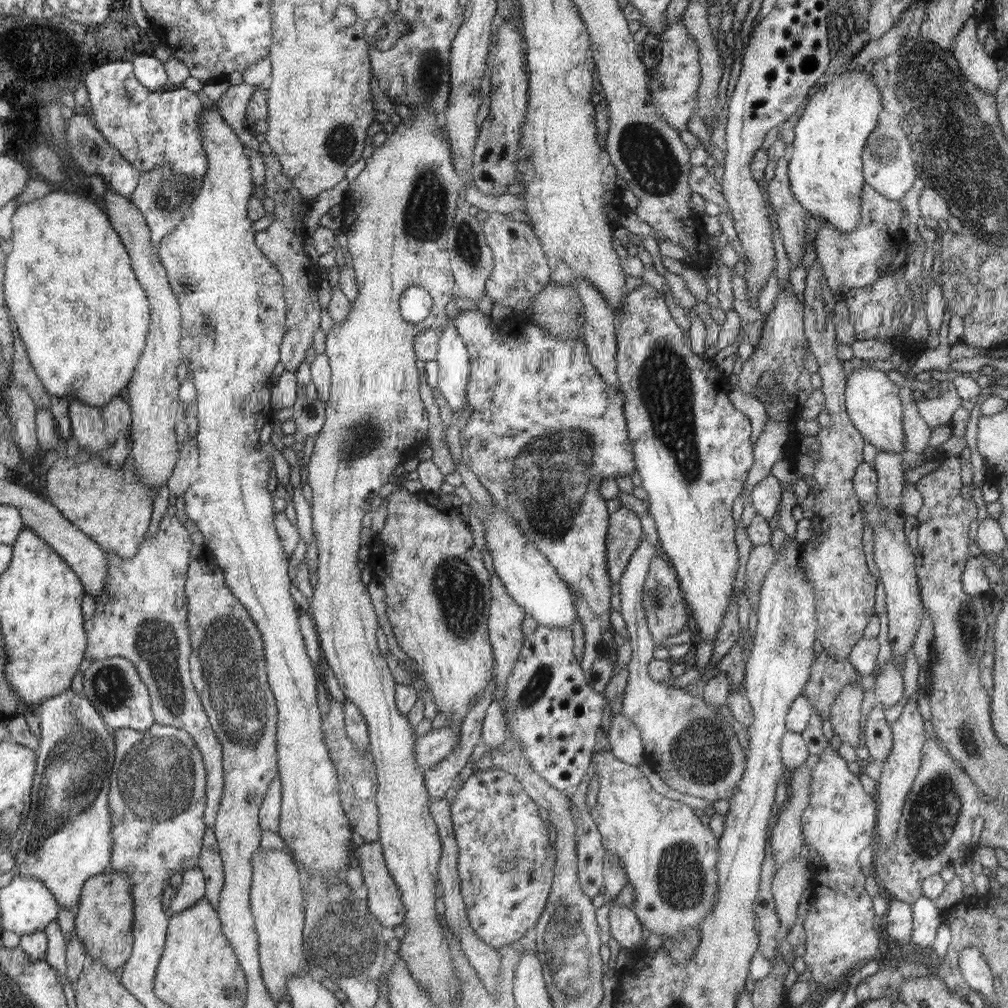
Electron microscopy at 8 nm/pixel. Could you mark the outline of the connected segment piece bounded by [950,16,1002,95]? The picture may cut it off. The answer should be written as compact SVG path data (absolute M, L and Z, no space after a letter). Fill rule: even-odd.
M973 16L964 21L960 34L956 35L951 53L958 61L962 75L986 93L996 94L1002 73L993 55L986 53L984 45L976 35L976 19Z

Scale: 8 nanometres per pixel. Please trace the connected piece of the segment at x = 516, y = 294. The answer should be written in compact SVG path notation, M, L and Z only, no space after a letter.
M489 212L481 228L493 253L492 273L486 279L485 288L486 296L492 298L493 304L513 309L520 300L540 293L551 282L551 270L543 246L528 222L516 222L504 213Z

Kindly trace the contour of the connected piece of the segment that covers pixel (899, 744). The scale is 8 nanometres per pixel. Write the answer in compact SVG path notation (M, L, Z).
M912 700L904 706L898 720L890 726L893 732L893 747L886 761L881 763L881 778L876 784L876 798L879 802L877 843L882 845L890 845L896 837L896 831L900 826L900 817L903 816L903 808L907 804L907 795L911 793L919 769L922 768L923 747L928 736L924 730L924 718L920 714L919 706Z

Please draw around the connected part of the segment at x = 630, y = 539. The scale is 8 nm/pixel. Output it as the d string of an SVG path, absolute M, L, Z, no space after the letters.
M626 507L611 512L607 536L608 575L617 583L634 551L642 542L640 517Z

